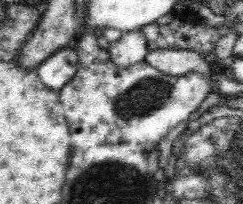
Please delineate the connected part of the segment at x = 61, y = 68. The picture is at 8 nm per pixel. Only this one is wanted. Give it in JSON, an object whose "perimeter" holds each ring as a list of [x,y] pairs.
{"perimeter":[[[64,47],[47,58],[38,67],[36,75],[47,89],[58,92],[75,76],[77,62],[77,50]]]}

